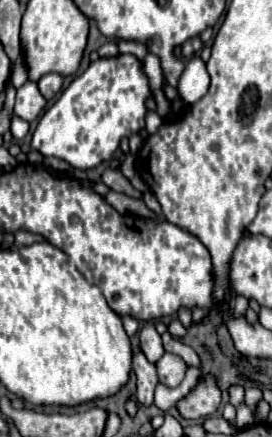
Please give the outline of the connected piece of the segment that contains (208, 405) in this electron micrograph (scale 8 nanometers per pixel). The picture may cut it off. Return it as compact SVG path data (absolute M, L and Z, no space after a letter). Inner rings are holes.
M207 376L205 380L199 380L197 386L177 402L177 408L183 418L201 420L211 416L221 404L221 390L217 388L213 376Z

